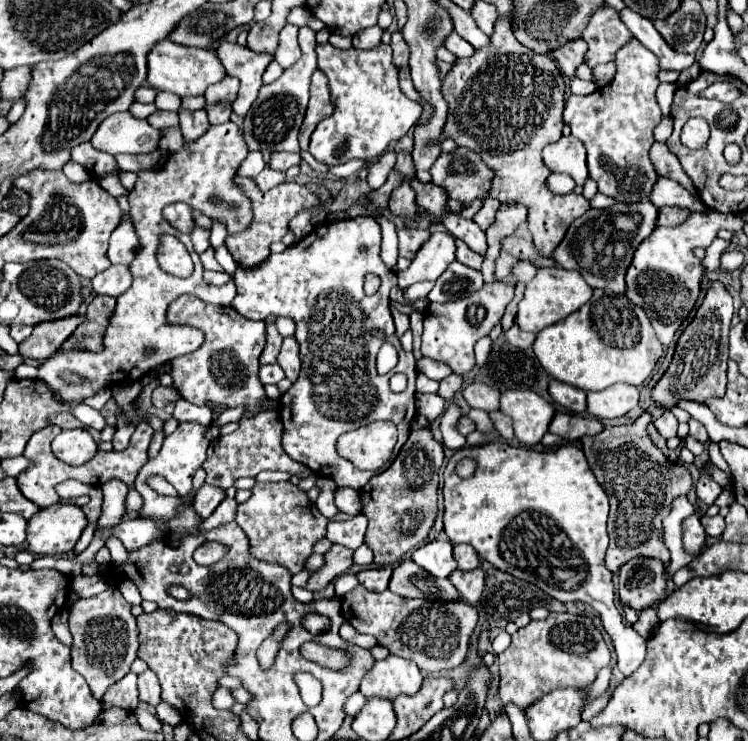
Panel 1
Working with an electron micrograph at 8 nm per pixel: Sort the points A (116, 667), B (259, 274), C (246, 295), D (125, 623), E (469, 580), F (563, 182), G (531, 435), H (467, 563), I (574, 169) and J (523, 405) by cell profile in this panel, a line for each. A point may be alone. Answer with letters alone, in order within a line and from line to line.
A D
B C
E
F
G J
H
I

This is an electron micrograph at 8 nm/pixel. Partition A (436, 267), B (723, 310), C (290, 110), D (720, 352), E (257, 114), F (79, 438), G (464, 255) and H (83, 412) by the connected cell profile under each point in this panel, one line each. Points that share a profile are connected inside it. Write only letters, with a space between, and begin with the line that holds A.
A
B D
C E
F
G
H

